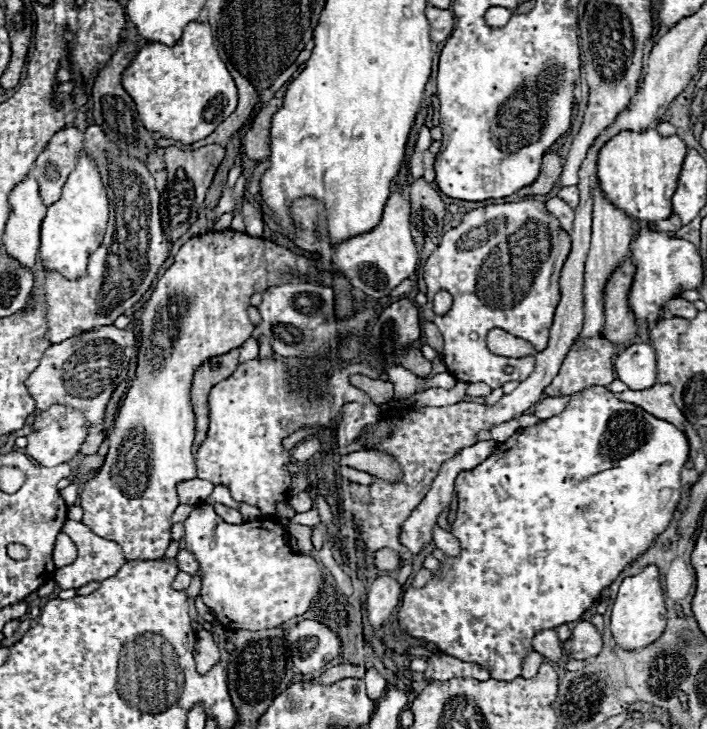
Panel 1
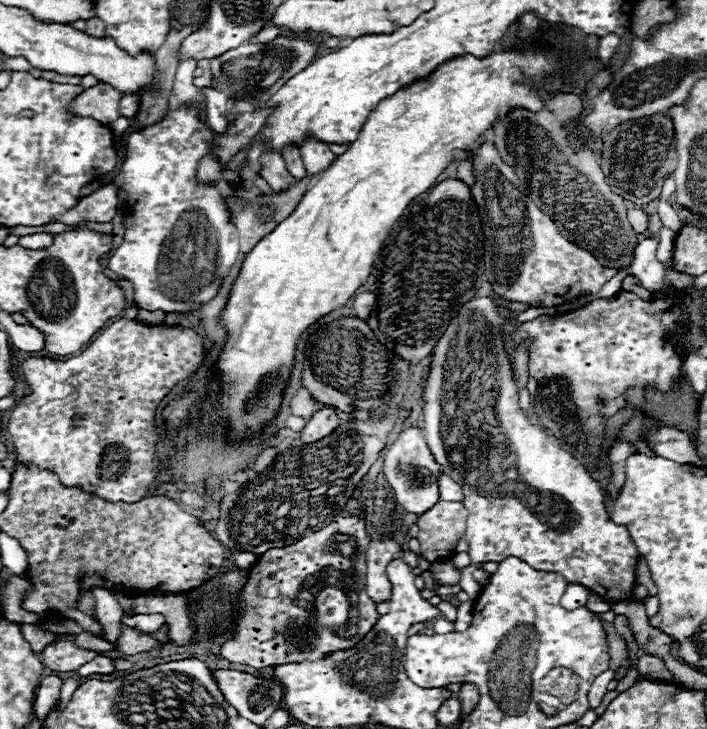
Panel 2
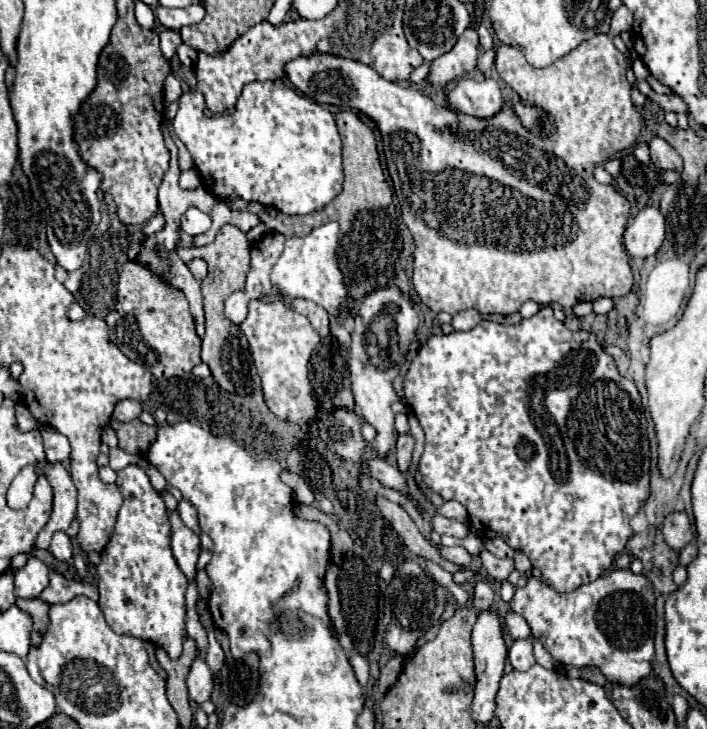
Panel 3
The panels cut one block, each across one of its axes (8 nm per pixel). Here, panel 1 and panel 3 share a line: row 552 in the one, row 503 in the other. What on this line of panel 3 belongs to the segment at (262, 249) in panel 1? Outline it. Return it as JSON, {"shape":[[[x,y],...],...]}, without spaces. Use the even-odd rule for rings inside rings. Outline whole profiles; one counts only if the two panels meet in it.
{"shape":[[[126,466],[116,480],[124,504],[106,550],[100,554],[98,590],[100,608],[114,632],[150,640],[176,660],[186,638],[186,586],[188,580],[178,568],[170,550],[170,522],[166,504],[138,466]]]}

